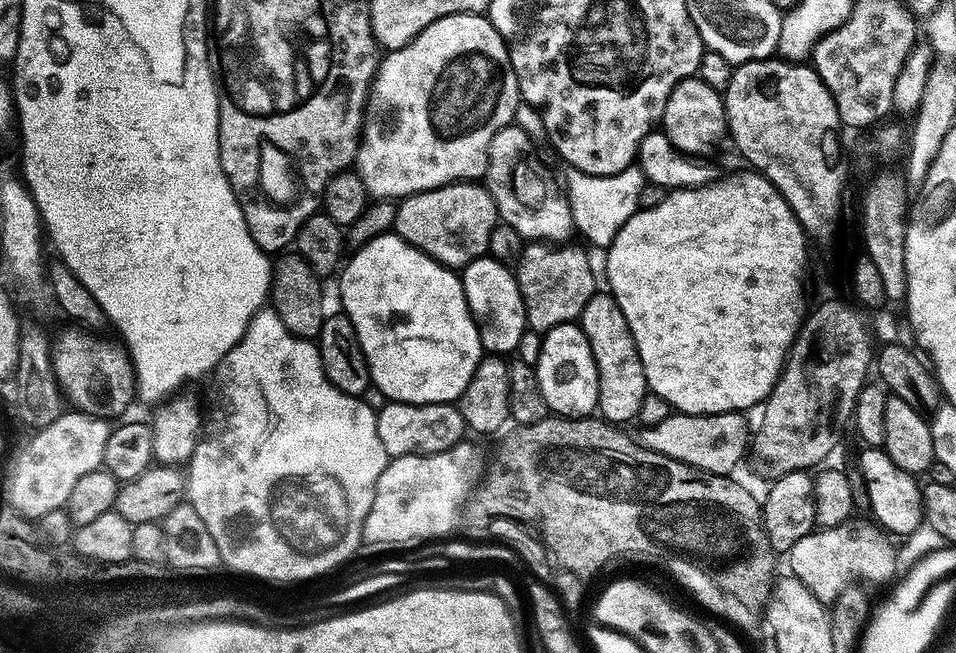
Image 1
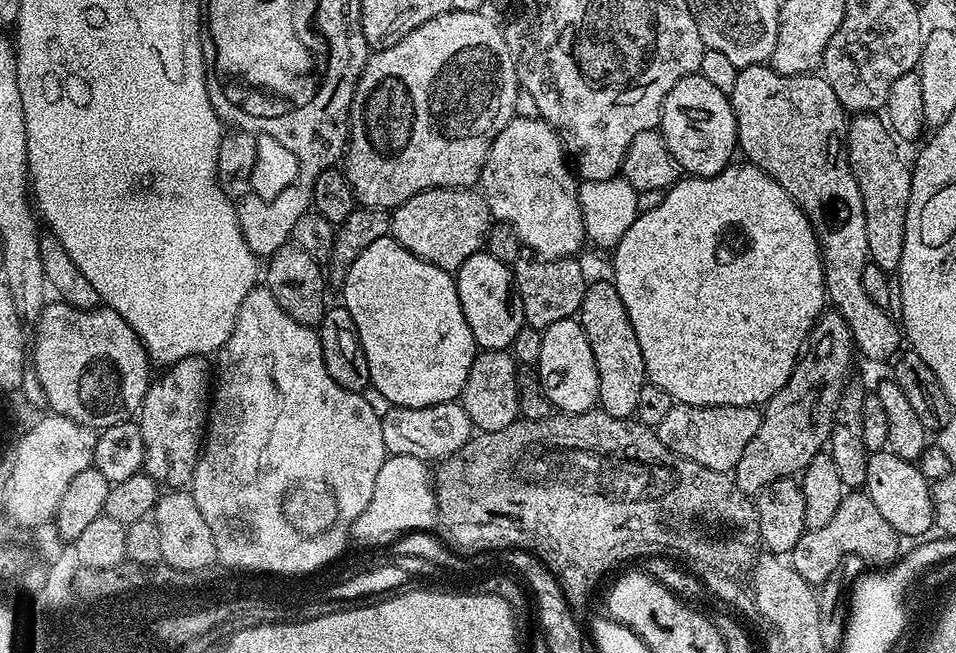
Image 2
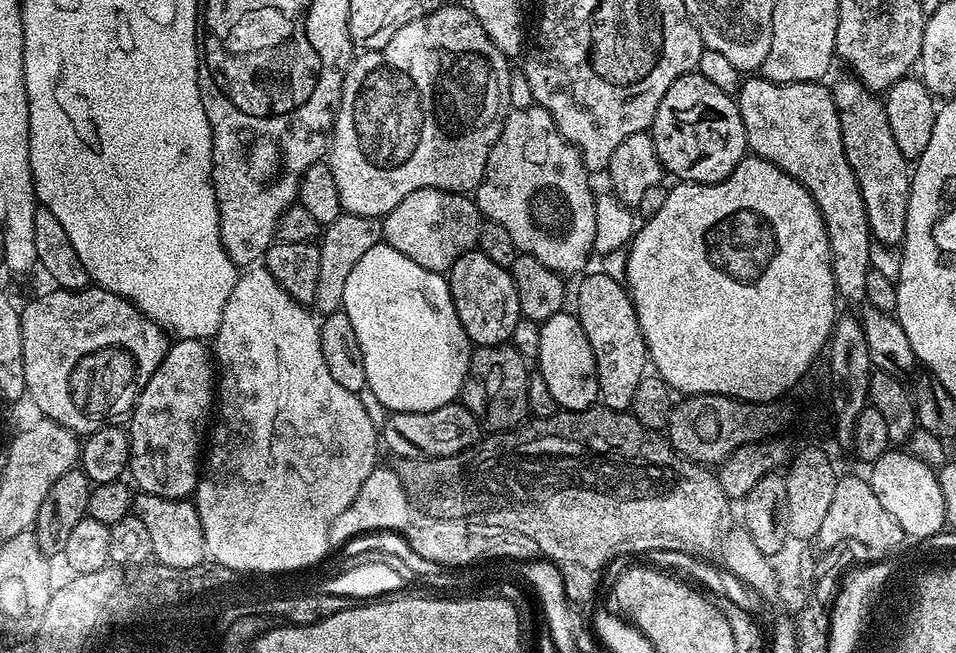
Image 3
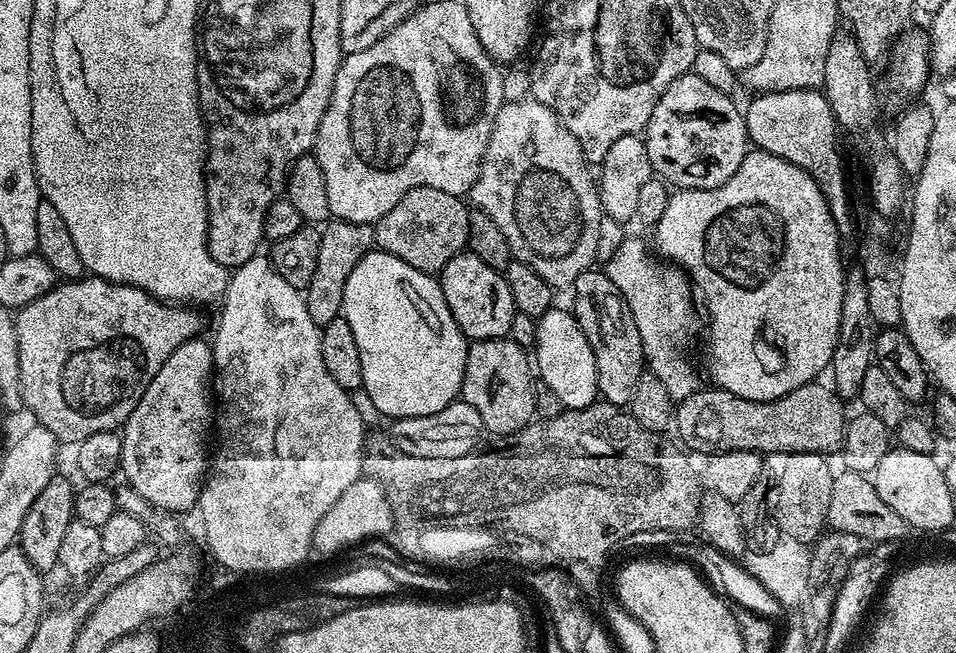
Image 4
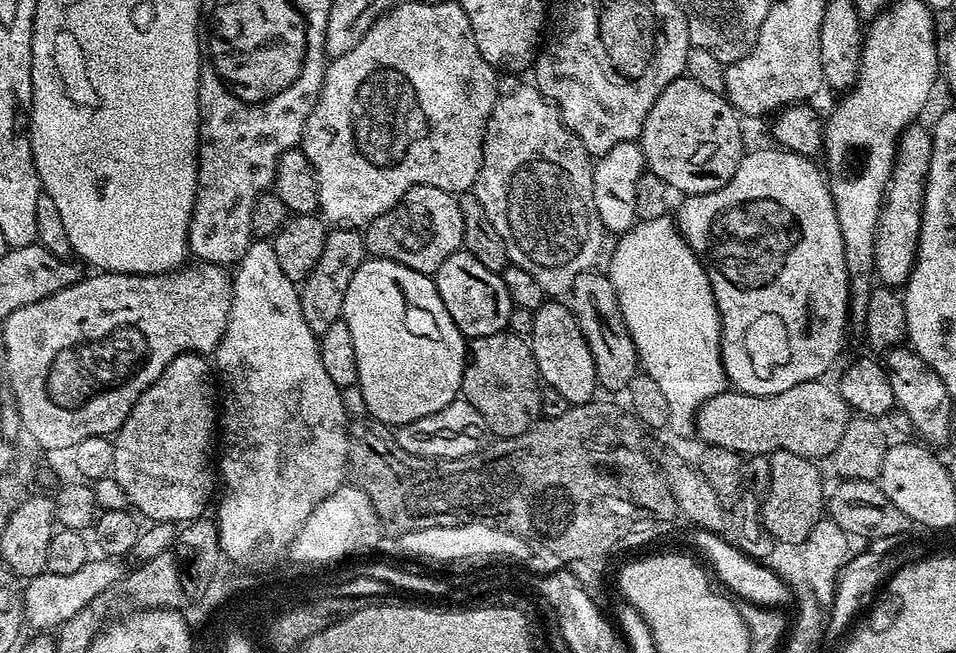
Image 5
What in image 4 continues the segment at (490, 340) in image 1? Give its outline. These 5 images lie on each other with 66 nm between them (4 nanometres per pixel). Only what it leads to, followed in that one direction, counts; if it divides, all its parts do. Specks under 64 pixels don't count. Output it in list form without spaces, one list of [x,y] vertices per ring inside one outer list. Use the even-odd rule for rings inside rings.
[[[473,252],[458,253],[438,274],[440,289],[446,298],[446,306],[450,306],[450,314],[454,322],[462,330],[469,341],[499,340],[507,337],[512,328],[512,319],[518,313],[514,306],[514,298],[510,298],[510,286],[504,281],[501,273],[495,272],[482,258]]]

